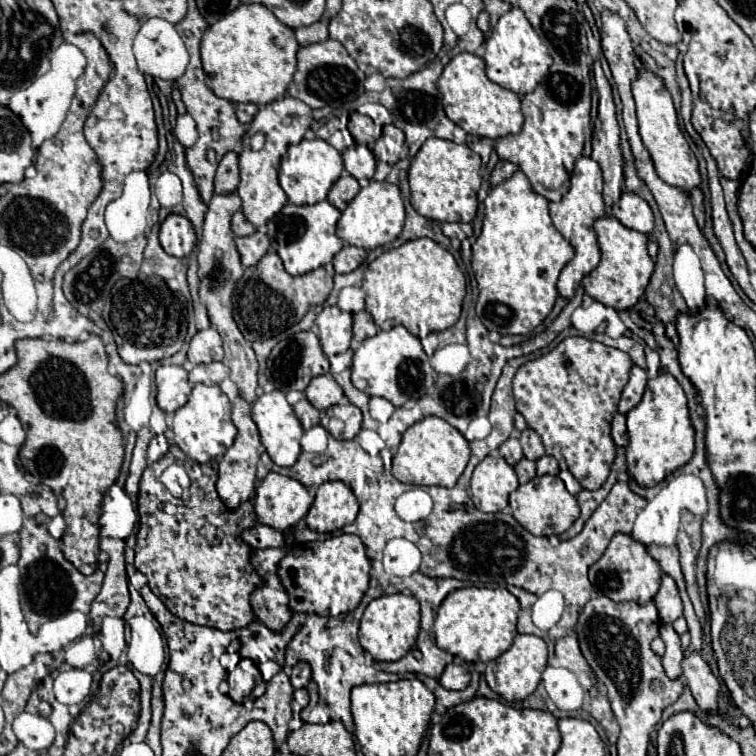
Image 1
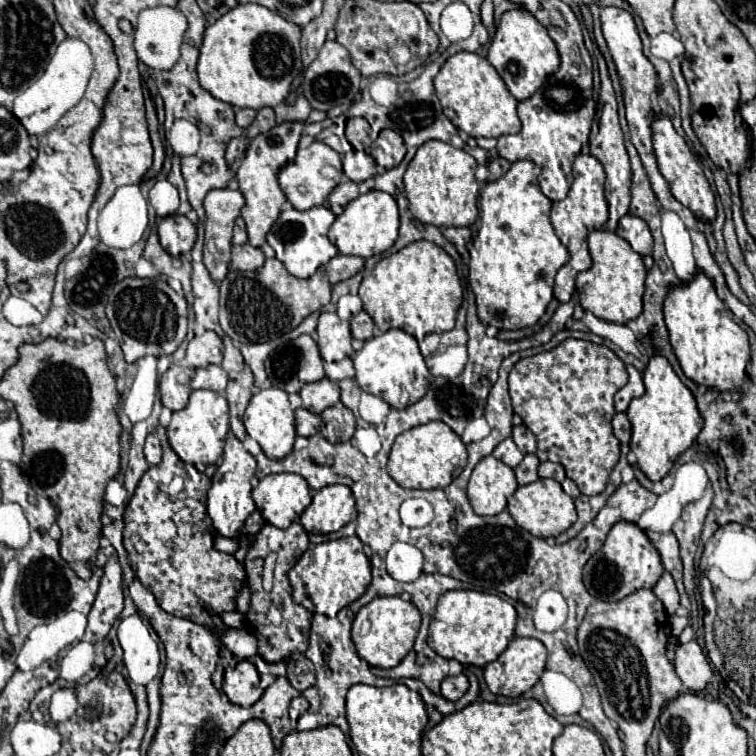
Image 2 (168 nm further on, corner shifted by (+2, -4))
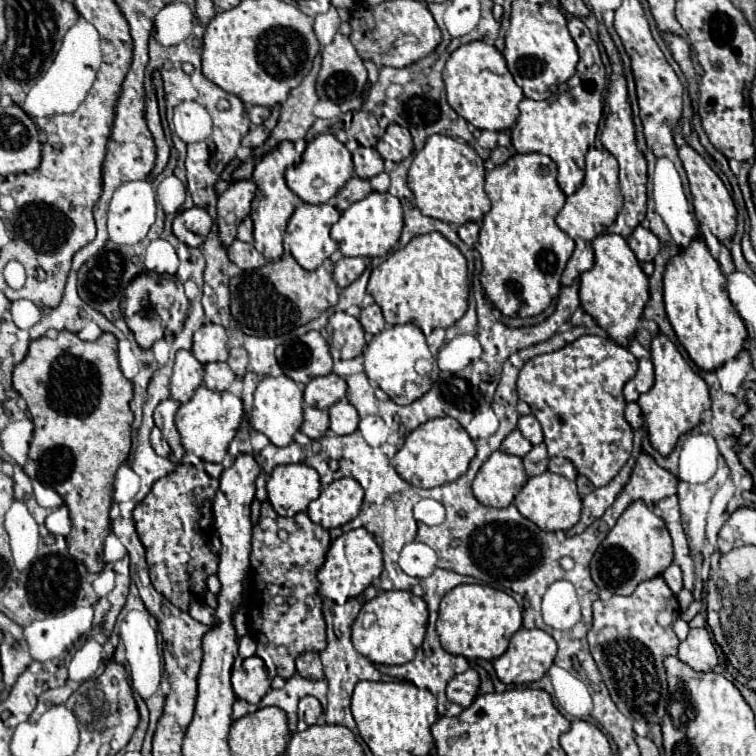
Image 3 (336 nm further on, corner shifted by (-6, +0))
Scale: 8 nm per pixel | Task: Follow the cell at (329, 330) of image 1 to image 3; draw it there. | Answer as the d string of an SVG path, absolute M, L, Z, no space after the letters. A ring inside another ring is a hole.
M334 313L326 325L328 345L332 357L338 359L354 359L364 351L364 331L356 317L348 313Z

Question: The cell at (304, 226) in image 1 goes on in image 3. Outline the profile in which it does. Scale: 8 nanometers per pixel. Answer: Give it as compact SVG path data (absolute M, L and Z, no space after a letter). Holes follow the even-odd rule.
M302 203L292 213L292 217L288 221L288 227L286 227L286 233L284 233L284 243L286 243L288 251L290 251L290 255L298 261L300 267L304 267L308 271L314 271L338 249L338 243L330 237L330 227L338 219L340 219L340 211L330 203L324 203L324 205Z

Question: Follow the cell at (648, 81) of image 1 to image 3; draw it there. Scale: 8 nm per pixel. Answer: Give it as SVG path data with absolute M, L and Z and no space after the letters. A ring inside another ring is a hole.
M688 143L678 147L678 157L682 159L684 171L690 181L690 193L692 193L692 203L694 203L698 223L708 227L720 241L730 241L730 237L736 231L736 207L734 207L734 201L732 201L728 189L724 187L722 179L710 169L710 165Z

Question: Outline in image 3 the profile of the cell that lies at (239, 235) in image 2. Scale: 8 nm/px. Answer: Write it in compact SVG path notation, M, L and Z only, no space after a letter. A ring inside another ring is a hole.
M244 217L242 223L238 225L238 239L240 241L246 241L246 243L252 243L252 219L250 217Z

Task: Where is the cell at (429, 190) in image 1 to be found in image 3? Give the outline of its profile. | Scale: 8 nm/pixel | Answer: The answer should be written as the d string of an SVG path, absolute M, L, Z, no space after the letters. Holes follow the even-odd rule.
M432 135L408 169L408 187L424 215L454 225L470 221L480 223L490 211L490 199L484 191L484 175L484 161L468 143L460 143L448 135Z

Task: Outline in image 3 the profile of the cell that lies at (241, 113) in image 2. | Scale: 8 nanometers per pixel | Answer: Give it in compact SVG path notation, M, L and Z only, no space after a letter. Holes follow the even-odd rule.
M254 105L254 107L248 109L248 117L254 125L262 125L270 117L270 109L262 107L262 105Z

